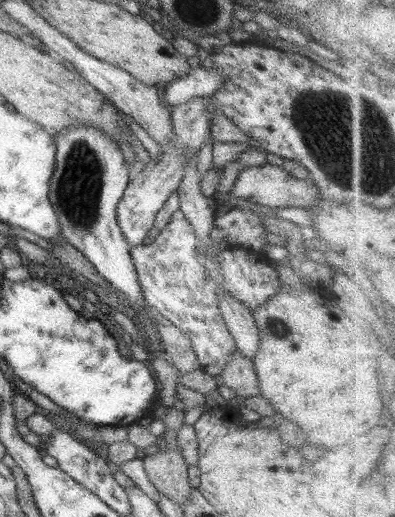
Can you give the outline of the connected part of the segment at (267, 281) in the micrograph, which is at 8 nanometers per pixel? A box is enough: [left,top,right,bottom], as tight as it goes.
[129,210,282,377]

